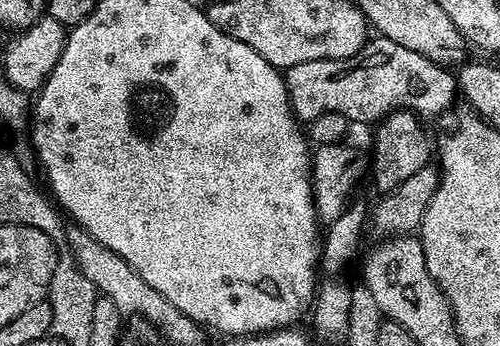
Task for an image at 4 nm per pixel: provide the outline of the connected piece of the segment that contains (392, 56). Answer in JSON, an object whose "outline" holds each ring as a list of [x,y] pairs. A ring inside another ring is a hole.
{"outline":[[[375,36],[367,40],[366,45],[356,55],[348,59],[312,59],[312,63],[296,63],[296,67],[285,70],[286,90],[294,116],[299,122],[308,123],[325,113],[344,115],[347,121],[371,121],[377,123],[398,110],[409,110],[419,118],[438,117],[459,96],[455,74],[449,68],[429,61],[416,51],[408,51],[408,47],[400,47],[400,43],[392,43],[392,39]]]}

